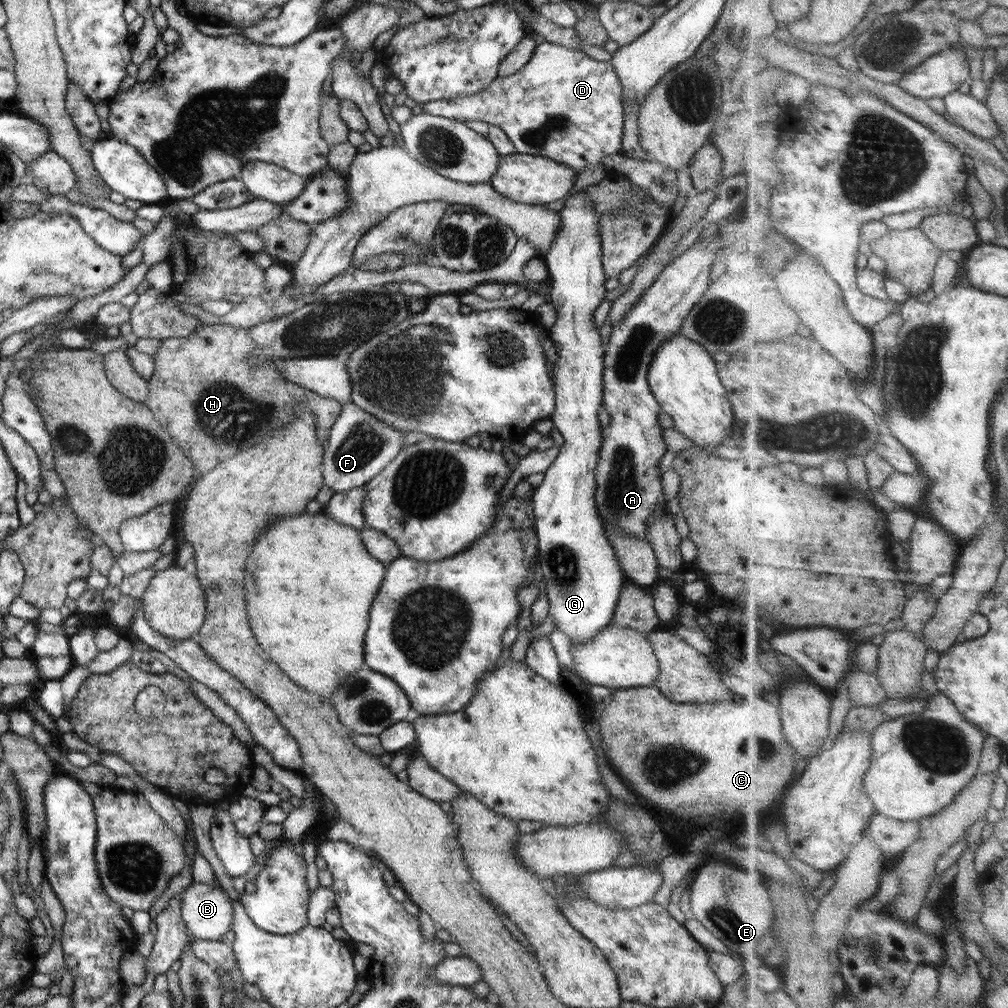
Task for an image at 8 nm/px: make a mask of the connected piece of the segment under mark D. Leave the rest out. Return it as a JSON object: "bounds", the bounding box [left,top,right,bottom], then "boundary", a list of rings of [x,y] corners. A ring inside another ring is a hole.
{"bounds":[419,42,623,174],"boundary":[[[551,42],[535,46],[532,59],[516,73],[497,77],[478,94],[457,96],[448,100],[419,103],[423,112],[460,122],[481,120],[499,126],[511,138],[516,153],[540,155],[567,164],[580,174],[590,164],[603,164],[603,158],[622,153],[623,86],[610,62],[599,62],[580,50],[564,48]]]}

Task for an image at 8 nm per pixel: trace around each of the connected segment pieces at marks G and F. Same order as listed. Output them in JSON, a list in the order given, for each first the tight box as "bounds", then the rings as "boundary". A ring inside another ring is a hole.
[{"bounds":[531,191,626,646],"boundary":[[[578,191],[571,196],[566,197],[566,203],[564,208],[559,211],[560,215],[560,230],[556,233],[556,236],[553,238],[551,245],[549,246],[548,252],[542,256],[543,261],[546,263],[546,266],[549,270],[549,282],[552,284],[551,298],[547,301],[552,303],[554,308],[557,310],[558,315],[556,322],[548,329],[549,338],[556,344],[557,353],[558,353],[558,363],[552,364],[550,368],[550,374],[553,380],[553,389],[555,390],[555,410],[549,419],[554,424],[554,428],[564,437],[564,444],[560,447],[556,460],[552,462],[552,465],[544,472],[544,479],[540,486],[535,488],[533,497],[531,498],[533,504],[533,513],[534,513],[534,532],[536,534],[536,540],[538,540],[538,563],[542,569],[542,574],[544,574],[545,579],[547,580],[546,592],[548,600],[550,603],[549,616],[554,619],[555,628],[560,629],[562,632],[568,635],[568,638],[571,640],[572,646],[576,643],[586,642],[588,639],[591,639],[597,632],[600,632],[604,627],[607,627],[613,622],[613,612],[616,608],[616,603],[619,599],[619,592],[623,588],[624,578],[626,577],[623,574],[623,570],[619,567],[617,556],[615,555],[613,547],[610,545],[607,536],[604,532],[603,520],[599,515],[597,510],[596,501],[595,501],[595,490],[596,490],[596,479],[594,476],[594,469],[596,469],[596,464],[598,463],[599,452],[601,449],[602,443],[602,434],[601,434],[601,422],[598,419],[598,409],[602,407],[603,403],[603,360],[605,355],[605,343],[601,334],[595,328],[593,323],[593,312],[596,310],[596,307],[599,304],[602,304],[604,296],[607,291],[604,289],[604,282],[606,282],[606,277],[603,269],[603,260],[602,260],[602,243],[599,229],[599,220],[601,214],[594,208],[592,208],[592,202],[588,198],[589,194],[586,191]]]},{"bounds":[320,403,406,493],"boundary":[[[353,403],[346,404],[334,426],[330,428],[328,446],[325,448],[324,462],[320,469],[325,484],[336,493],[365,486],[402,452],[406,434],[404,430],[396,430],[390,424],[376,420],[372,414],[360,410]]]}]

